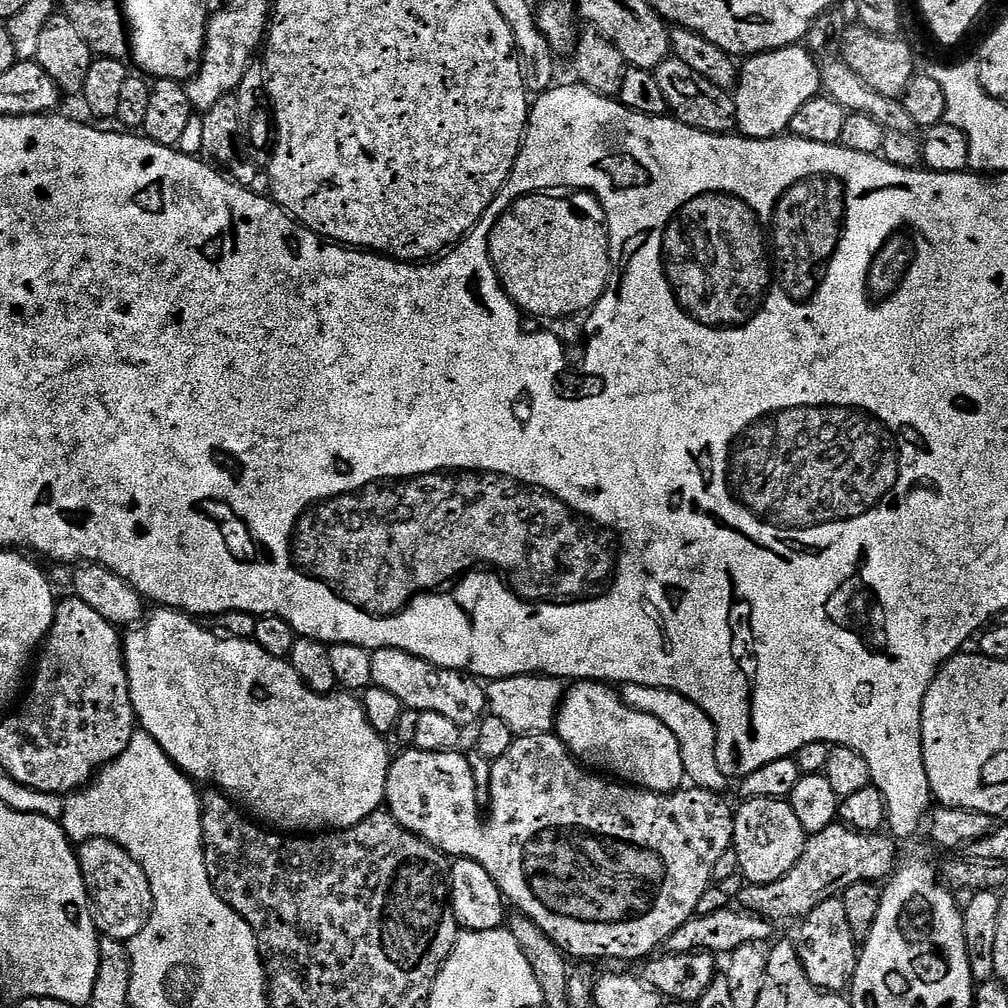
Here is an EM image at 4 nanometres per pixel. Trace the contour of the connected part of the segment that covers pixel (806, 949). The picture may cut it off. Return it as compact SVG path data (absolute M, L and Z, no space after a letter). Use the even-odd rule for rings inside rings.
M825 898L814 911L803 917L801 924L804 925L794 937L794 943L804 977L821 992L843 993L843 988L845 991L851 985L858 959L858 942L850 934L843 899Z

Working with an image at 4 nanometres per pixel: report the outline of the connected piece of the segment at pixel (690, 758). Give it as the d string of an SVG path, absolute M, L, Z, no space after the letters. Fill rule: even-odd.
M625 684L619 689L618 695L633 712L658 718L658 722L662 722L671 730L676 741L680 743L684 775L689 781L696 783L693 785L697 789L715 794L722 793L726 778L722 770L718 770L716 761L716 728L712 719L693 700L688 700L669 688L651 688L641 684Z

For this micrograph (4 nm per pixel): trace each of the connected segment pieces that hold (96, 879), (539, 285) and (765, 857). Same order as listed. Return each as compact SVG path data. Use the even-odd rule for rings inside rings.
M110 840L83 841L78 848L78 863L88 891L88 903L97 933L101 937L109 936L116 940L112 942L132 940L147 924L150 911L148 880L144 873L133 864L124 849Z
M556 194L522 197L504 211L498 218L495 234L490 234L488 256L505 294L525 317L537 316L545 322L568 320L572 316L580 318L591 312L602 298L608 285L608 274L612 271L607 231L599 223L596 225L592 220L583 220L566 201L558 197Z
M787 799L783 800L744 800L741 803L740 809L735 809L734 819L732 822L732 847L731 851L736 852L736 864L740 867L739 875L743 877L748 884L773 884L778 882L778 878L782 878L786 874L790 874L792 867L798 862L798 858L802 858L802 850L804 849L804 841L806 839L806 833L800 829L800 824L794 818L794 810L792 809L791 803Z

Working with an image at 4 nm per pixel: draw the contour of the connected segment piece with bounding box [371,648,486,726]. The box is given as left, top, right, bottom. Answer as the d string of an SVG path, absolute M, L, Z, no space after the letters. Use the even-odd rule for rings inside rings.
M378 648L371 653L372 684L386 690L400 699L405 709L413 708L413 713L433 712L444 715L452 723L459 726L475 725L486 712L486 692L483 687L475 688L471 679L456 674L451 675L445 669L427 664L424 660L403 652L397 648ZM472 683L472 684L471 684Z

